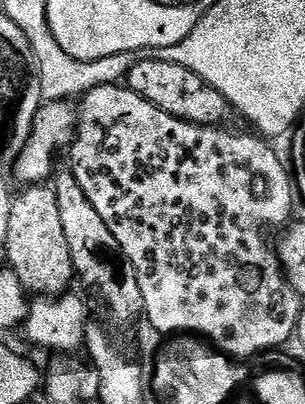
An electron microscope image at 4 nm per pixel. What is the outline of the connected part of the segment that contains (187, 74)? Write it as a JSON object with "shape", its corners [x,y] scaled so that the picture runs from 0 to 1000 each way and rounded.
{"shape":[[[459,144],[423,173],[410,200],[413,215],[426,218],[475,252],[502,252],[515,272],[541,272],[567,292],[593,292],[623,307],[672,307],[682,312],[731,312],[748,304],[744,295],[764,287],[764,270],[741,243],[685,203],[672,203],[633,173],[607,163],[580,163],[580,153],[541,153],[518,144]]]}

